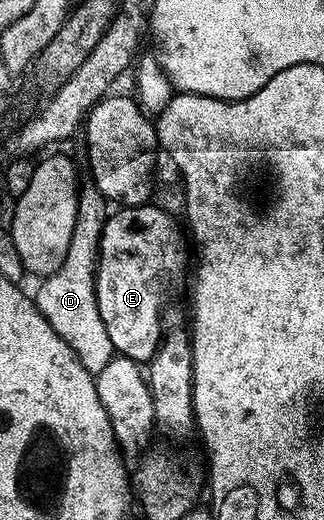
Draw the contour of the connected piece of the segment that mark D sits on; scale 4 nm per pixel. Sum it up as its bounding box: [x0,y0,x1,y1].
[34,183,114,375]

